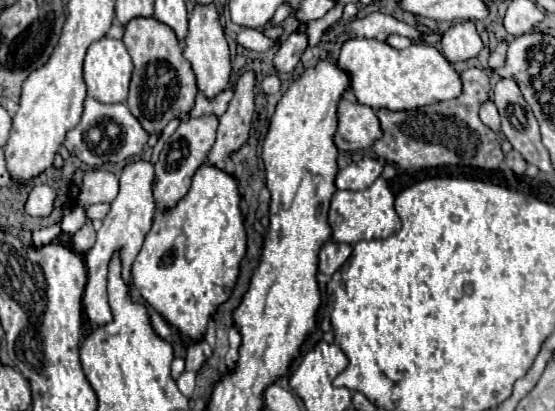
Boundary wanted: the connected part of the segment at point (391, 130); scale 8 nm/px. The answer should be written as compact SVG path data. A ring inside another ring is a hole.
M466 69L460 79L462 93L456 99L418 107L412 111L378 109L376 117L384 131L384 135L372 147L378 159L404 171L420 171L440 165L472 165L482 169L496 169L504 161L504 153L500 149L502 141L478 117L480 105L488 101L488 75L482 69Z

